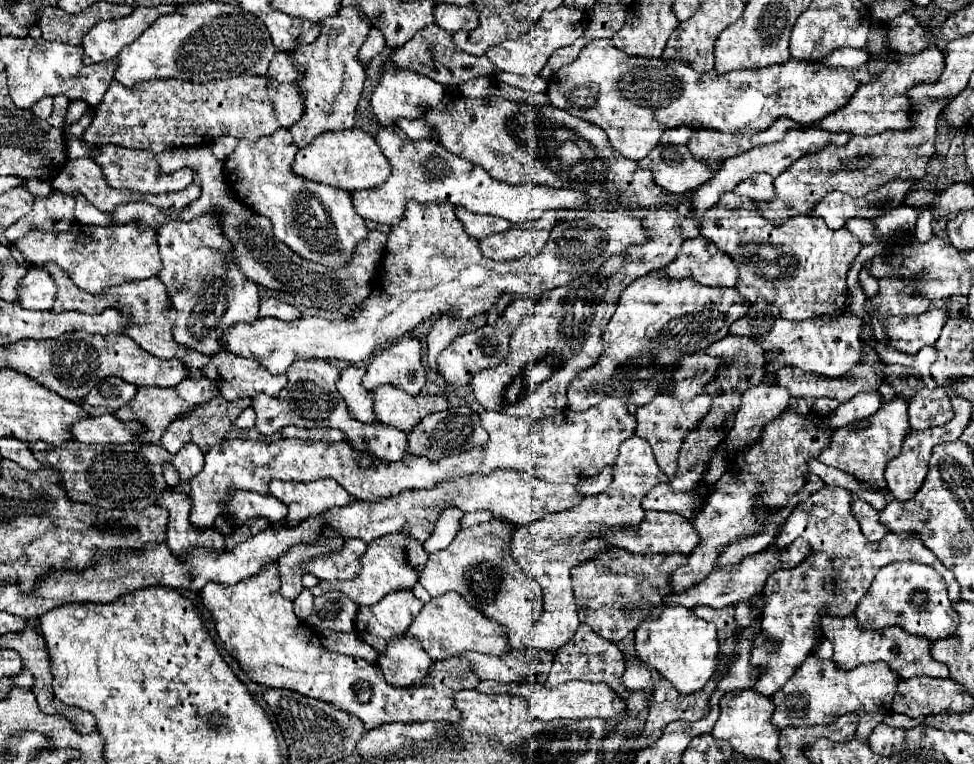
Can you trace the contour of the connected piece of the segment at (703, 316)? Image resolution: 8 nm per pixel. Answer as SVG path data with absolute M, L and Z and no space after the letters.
M654 271L622 291L616 313L602 335L602 357L620 357L620 363L630 367L630 375L634 369L636 381L650 381L652 375L676 365L682 357L704 351L726 337L730 325L748 309L750 303L736 289L706 287L694 279L666 279L662 271Z

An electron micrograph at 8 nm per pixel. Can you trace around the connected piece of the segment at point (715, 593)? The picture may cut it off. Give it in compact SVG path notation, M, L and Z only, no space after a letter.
M802 539L794 541L794 545L790 545L790 549L784 549L782 553L774 553L768 547L762 553L756 553L754 557L746 557L746 561L742 561L742 565L738 565L738 569L734 569L734 573L712 571L702 583L686 589L684 593L666 595L662 599L662 605L682 605L686 609L706 605L706 607L712 607L712 609L722 609L722 607L728 607L728 605L736 605L738 601L748 601L752 595L762 593L766 577L770 573L774 573L774 569L780 569L780 567L788 569L790 565L798 565L798 561L802 561L802 557L806 557L808 549L810 549L810 545L806 545L806 541L802 541Z

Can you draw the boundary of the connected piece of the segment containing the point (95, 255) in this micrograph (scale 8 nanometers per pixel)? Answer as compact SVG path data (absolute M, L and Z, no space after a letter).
M142 223L108 225L108 227L74 225L66 233L44 233L32 229L30 233L14 241L14 247L26 257L28 263L34 265L56 263L74 279L78 287L92 293L104 291L106 285L156 277L160 269L156 231L146 229L146 225Z

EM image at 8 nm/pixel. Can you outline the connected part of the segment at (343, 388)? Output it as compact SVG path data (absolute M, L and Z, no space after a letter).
M346 367L340 375L338 381L338 393L344 397L344 401L348 403L350 413L358 419L358 421L376 421L374 413L372 413L372 397L370 391L366 391L362 387L362 377L366 375L366 369L360 367Z

